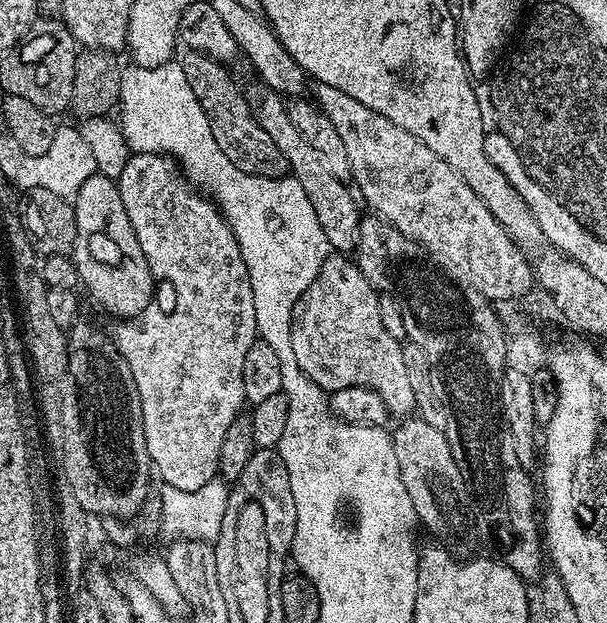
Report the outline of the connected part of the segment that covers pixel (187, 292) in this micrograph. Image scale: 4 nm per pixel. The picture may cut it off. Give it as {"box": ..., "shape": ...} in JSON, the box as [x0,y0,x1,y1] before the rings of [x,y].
{"box":[111,152,258,490],"shape":[[[134,152],[123,167],[123,172],[116,179],[119,198],[123,198],[123,208],[127,210],[127,218],[131,218],[131,226],[135,230],[135,238],[139,238],[139,246],[147,258],[147,266],[158,281],[166,280],[173,287],[173,312],[166,316],[149,316],[142,314],[136,318],[126,319],[111,332],[113,345],[123,354],[127,366],[131,366],[131,378],[135,378],[135,386],[139,390],[139,402],[143,410],[143,434],[147,438],[147,454],[149,463],[159,475],[165,479],[164,483],[175,490],[199,490],[199,486],[207,486],[218,475],[220,462],[220,447],[227,430],[235,422],[237,416],[242,415],[246,407],[243,386],[244,359],[247,350],[257,341],[258,333],[255,316],[255,297],[252,293],[251,280],[248,277],[247,264],[243,260],[243,253],[236,241],[231,226],[225,220],[221,210],[208,195],[202,194],[183,175],[182,167],[174,157],[159,153]]]}

